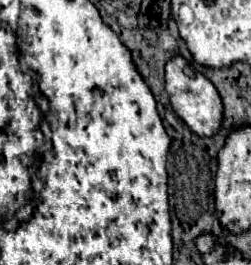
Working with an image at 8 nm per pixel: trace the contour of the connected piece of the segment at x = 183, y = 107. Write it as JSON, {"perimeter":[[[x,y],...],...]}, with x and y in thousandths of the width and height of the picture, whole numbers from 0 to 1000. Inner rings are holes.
{"perimeter":[[[701,208],[661,238],[661,343],[677,358],[685,411],[773,502],[805,517],[837,517],[869,494],[876,457],[884,457],[876,358],[861,328],[845,321],[845,306],[821,298],[805,275],[789,275],[725,208]]]}

